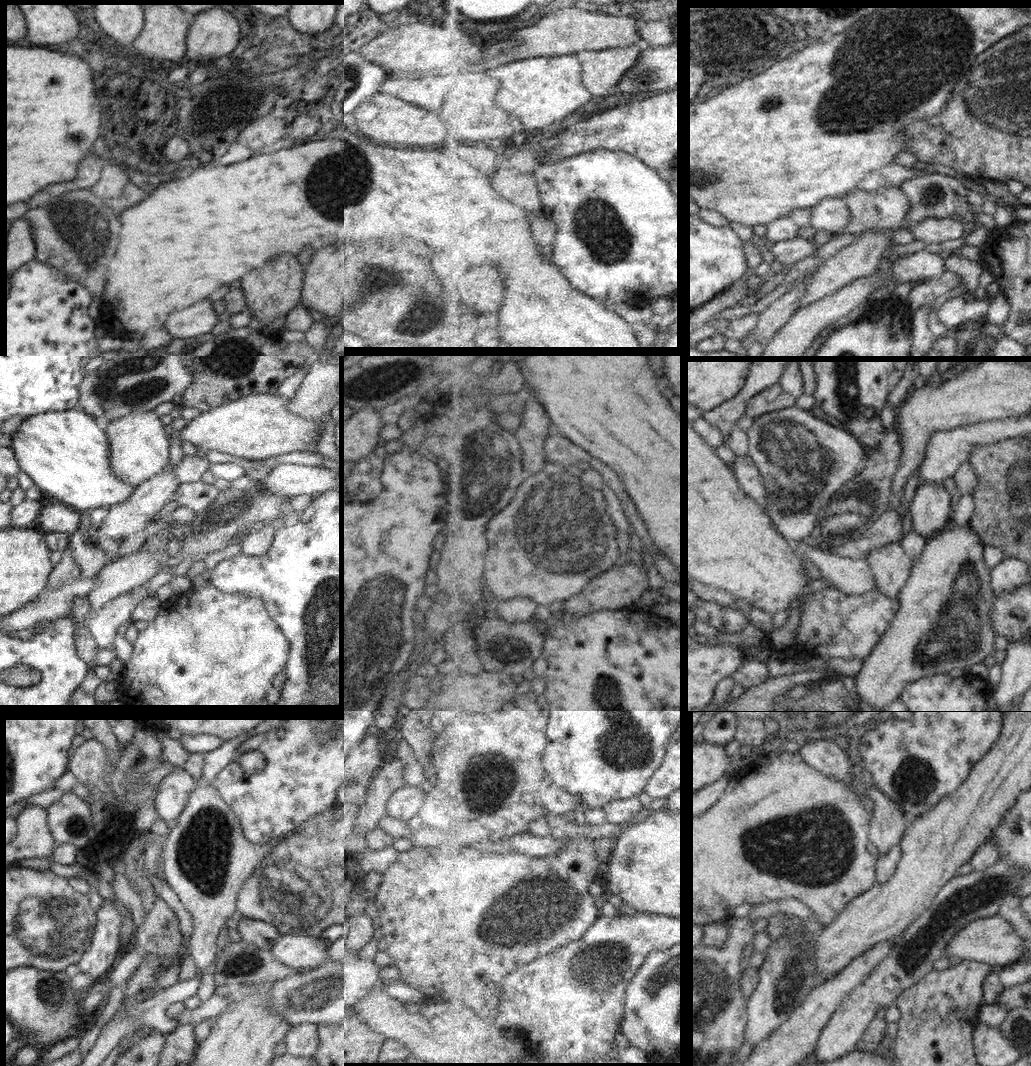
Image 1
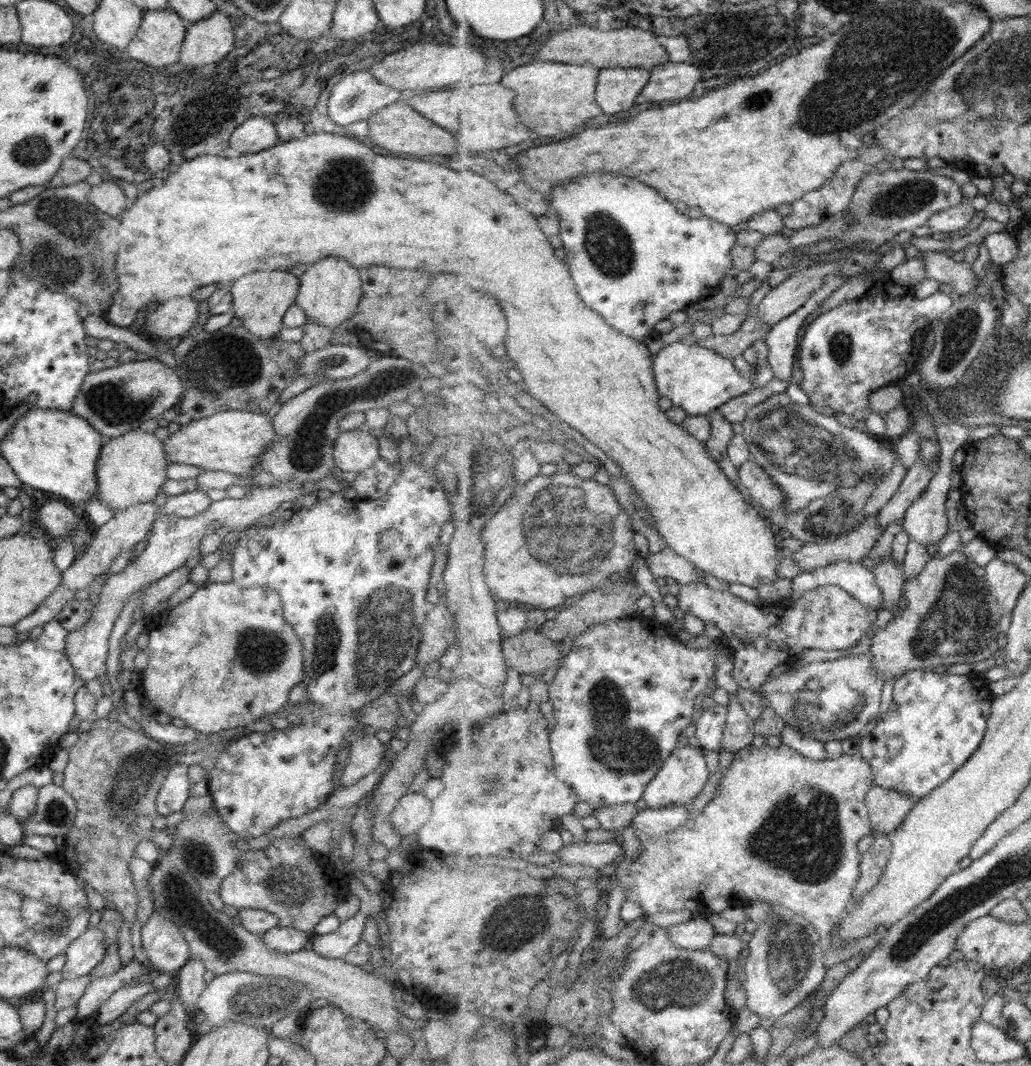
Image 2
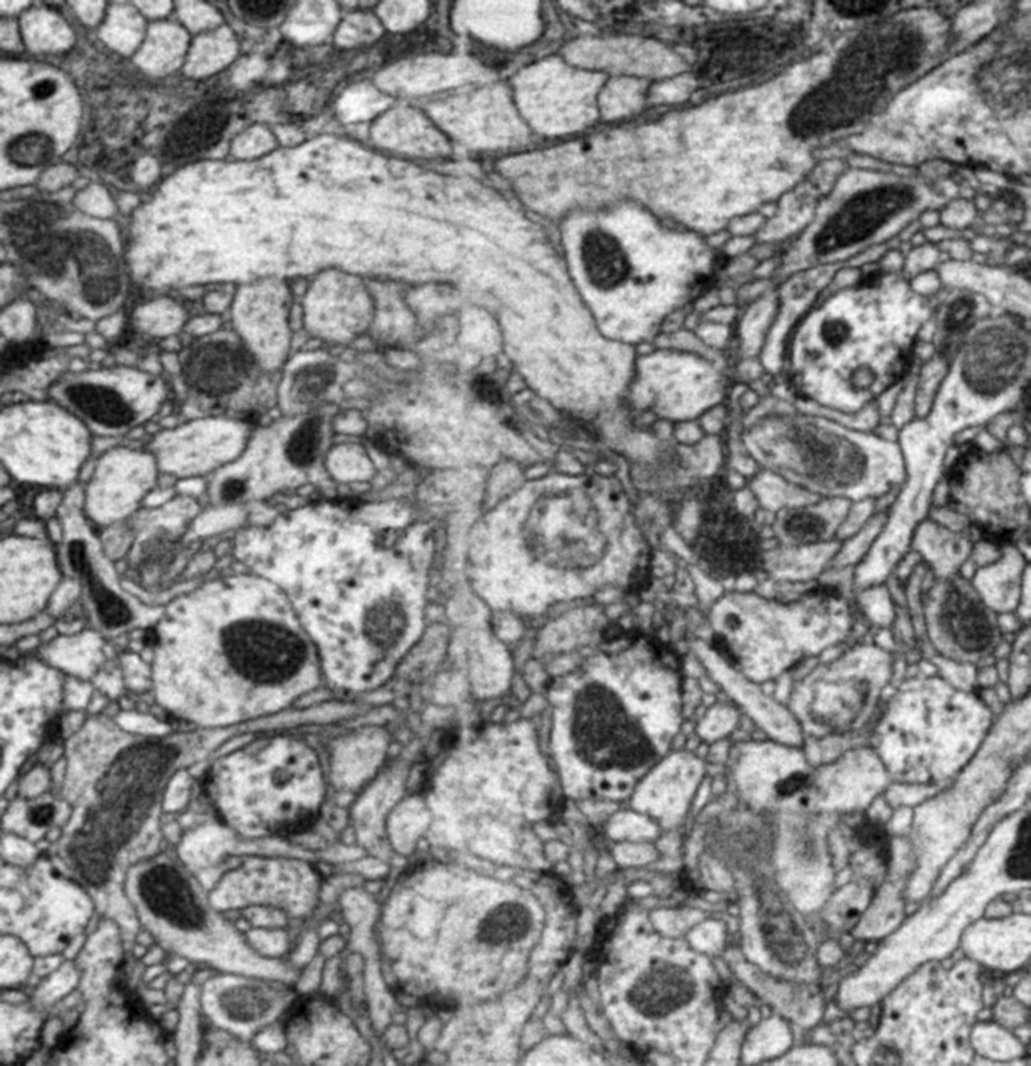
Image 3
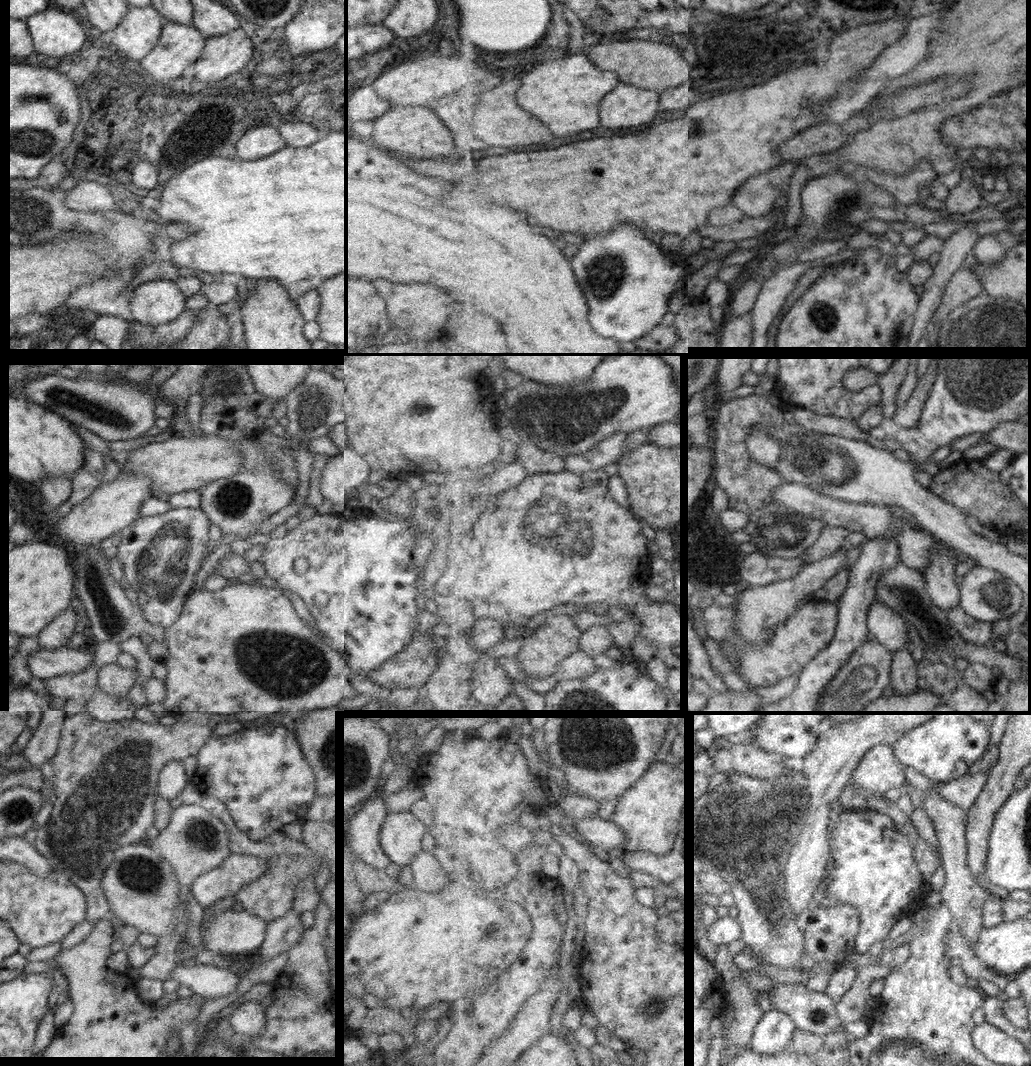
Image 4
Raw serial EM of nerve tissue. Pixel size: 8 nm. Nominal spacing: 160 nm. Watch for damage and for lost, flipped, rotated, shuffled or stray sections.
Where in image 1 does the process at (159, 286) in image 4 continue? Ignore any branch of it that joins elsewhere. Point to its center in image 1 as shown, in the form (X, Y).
(199, 320)

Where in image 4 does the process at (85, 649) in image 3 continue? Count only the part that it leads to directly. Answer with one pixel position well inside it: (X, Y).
(44, 664)

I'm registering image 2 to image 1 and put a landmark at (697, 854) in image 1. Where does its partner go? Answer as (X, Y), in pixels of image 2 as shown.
(691, 853)

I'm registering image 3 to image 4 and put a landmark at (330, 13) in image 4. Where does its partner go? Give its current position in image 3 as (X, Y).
(321, 20)

